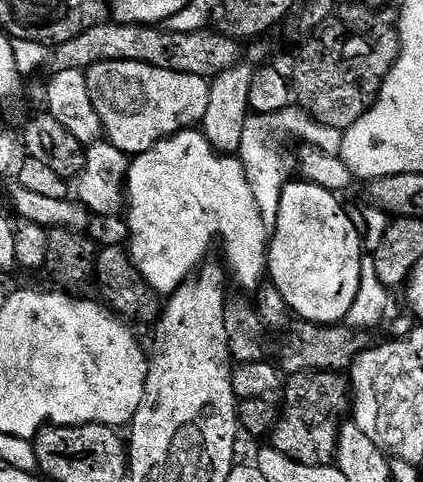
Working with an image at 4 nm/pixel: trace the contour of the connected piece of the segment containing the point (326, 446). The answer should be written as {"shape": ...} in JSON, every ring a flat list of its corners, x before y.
{"shape":[[293,373,284,384,284,403,274,425,272,446,304,466,333,465,334,451,338,449,338,429,344,423,345,412,347,415,348,384,339,373]]}

